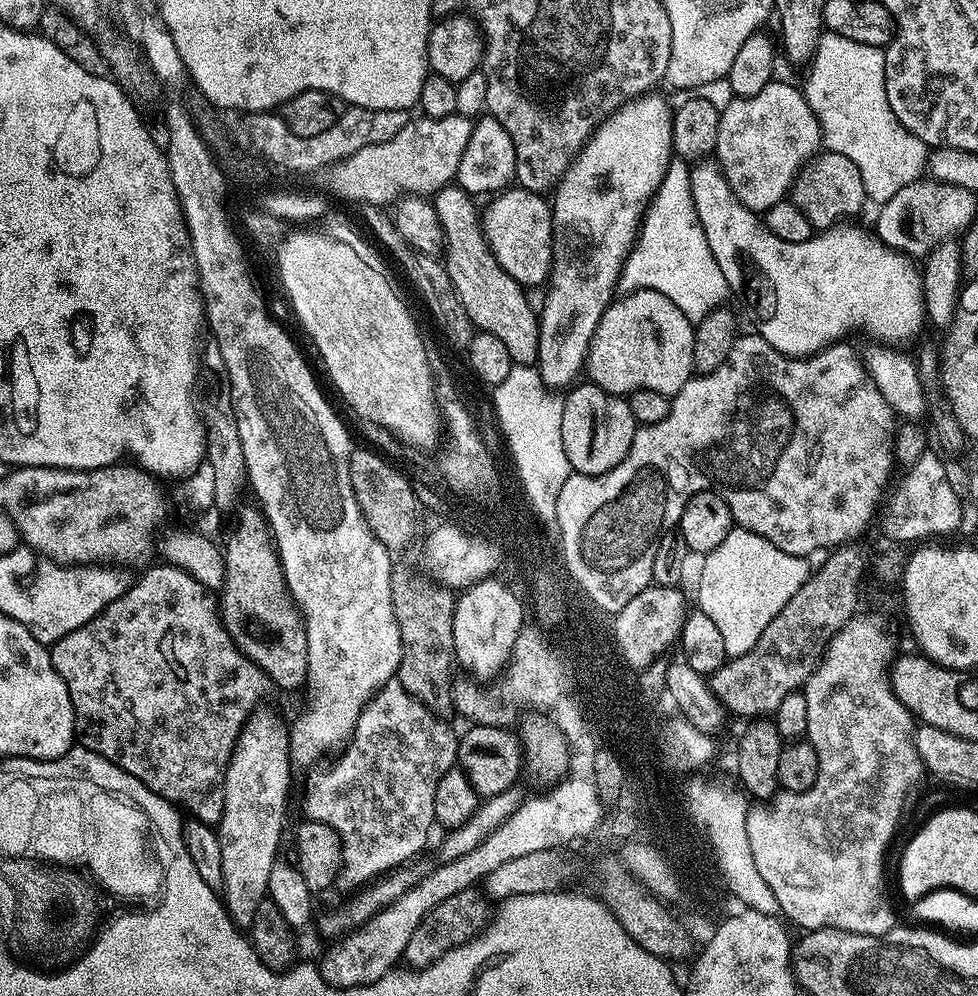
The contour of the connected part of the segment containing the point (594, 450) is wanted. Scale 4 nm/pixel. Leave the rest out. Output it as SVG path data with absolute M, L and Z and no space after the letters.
M591 382L583 383L577 383L571 389L573 392L564 396L562 443L573 473L603 476L611 468L618 466L622 458L626 458L638 425L634 414L630 414L630 406L625 397L602 390Z

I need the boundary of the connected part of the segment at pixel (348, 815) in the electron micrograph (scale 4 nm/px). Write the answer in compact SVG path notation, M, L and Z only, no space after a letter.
M393 678L387 680L382 687L372 695L372 701L368 703L362 710L362 714L358 718L358 726L356 732L352 735L352 739L348 741L346 747L339 753L336 765L329 772L324 772L312 785L308 788L308 793L304 796L304 816L310 820L317 820L326 826L330 826L340 835L340 845L342 846L342 858L344 863L340 866L340 875L338 884L344 888L359 889L361 886L367 885L369 882L375 881L377 878L383 877L385 874L391 873L393 870L399 869L400 864L407 862L411 856L416 856L428 844L428 831L434 828L432 814L434 812L434 790L436 783L442 778L444 772L450 771L456 764L456 742L457 733L451 732L447 728L443 719L437 718L432 712L426 710L424 706L400 684L400 681Z

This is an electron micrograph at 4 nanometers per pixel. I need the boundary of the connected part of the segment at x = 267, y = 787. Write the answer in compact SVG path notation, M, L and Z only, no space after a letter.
M253 710L245 718L232 747L232 756L228 759L228 768L224 772L224 809L220 815L218 831L222 846L222 874L224 886L222 903L231 917L232 923L240 930L251 929L254 913L268 895L270 866L278 859L276 852L280 848L280 835L284 832L284 814L288 810L288 787L292 784L294 765L288 754L288 734L290 728L276 712Z

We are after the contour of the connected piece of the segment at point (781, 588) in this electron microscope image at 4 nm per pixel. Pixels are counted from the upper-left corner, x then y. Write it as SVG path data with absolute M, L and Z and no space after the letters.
M733 526L730 534L726 534L726 538L722 538L717 548L707 553L703 560L700 581L696 584L696 600L700 603L697 605L699 611L704 612L706 618L711 618L714 626L718 626L726 642L729 657L746 654L746 650L750 650L754 642L762 638L762 630L766 630L778 610L782 610L782 606L786 606L786 602L790 602L790 598L798 594L810 575L809 561L805 557L786 554L786 550L778 550L778 546L774 546L766 538L739 526Z

